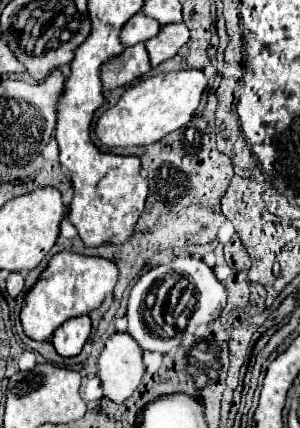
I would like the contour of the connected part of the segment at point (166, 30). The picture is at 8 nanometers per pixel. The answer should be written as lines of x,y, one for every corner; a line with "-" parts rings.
171,23
171,25
163,25
161,31
149,39
147,51
151,57
151,65
157,67
159,63
171,59
177,55
177,51
189,41
189,29
185,23

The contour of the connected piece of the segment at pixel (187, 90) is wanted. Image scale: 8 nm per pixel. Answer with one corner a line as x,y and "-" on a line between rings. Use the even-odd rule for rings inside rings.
199,69
161,73
149,77
125,91
119,103
107,109
95,127
99,141
105,147
127,147
127,145
151,145
165,135
183,127
201,103
201,95
207,89
207,77

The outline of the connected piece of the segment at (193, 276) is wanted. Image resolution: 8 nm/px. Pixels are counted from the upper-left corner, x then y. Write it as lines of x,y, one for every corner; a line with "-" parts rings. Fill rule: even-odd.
181,259
181,265
185,265
185,263
189,267
185,271
177,271
177,267
175,267
175,273
179,273
179,277
185,277
193,285
195,307
193,307
187,327
185,327
185,331
189,333
195,327
209,323
221,315
221,311
227,303
227,291
201,259
187,259
187,261

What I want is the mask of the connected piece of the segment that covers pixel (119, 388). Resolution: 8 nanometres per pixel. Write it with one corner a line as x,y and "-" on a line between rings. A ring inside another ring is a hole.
115,333
99,353
97,367
103,395
113,403
123,403
143,379
143,351
127,333

